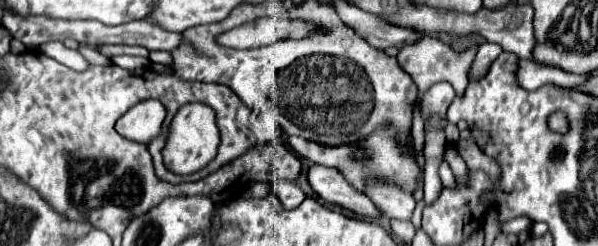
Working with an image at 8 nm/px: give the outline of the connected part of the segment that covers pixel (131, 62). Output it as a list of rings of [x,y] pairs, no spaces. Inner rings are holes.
[[[120,55],[120,57],[112,57],[112,63],[122,67],[122,69],[138,69],[138,67],[148,67],[150,61],[144,57],[130,57],[130,55]]]

